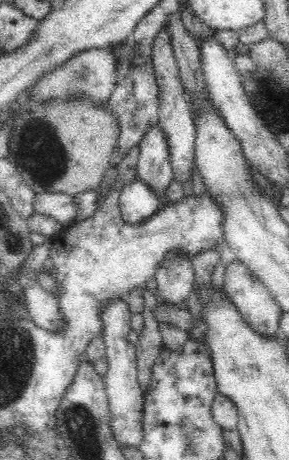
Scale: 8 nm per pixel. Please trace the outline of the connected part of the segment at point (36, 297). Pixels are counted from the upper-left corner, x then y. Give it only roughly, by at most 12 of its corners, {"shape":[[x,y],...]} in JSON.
{"shape":[[26,282],[24,307],[41,330],[61,330],[58,300]]}

